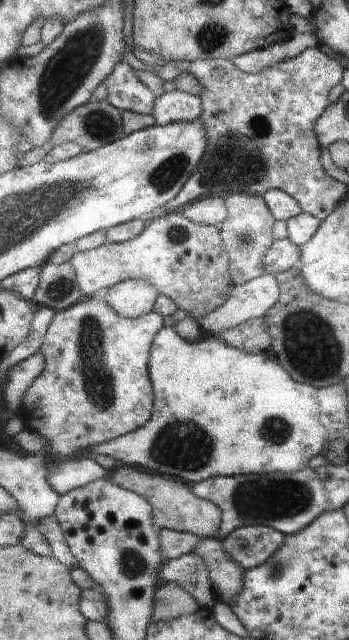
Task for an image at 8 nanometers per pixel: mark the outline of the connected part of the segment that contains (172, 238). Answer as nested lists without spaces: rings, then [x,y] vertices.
[[[179,211],[149,221],[145,232],[133,241],[107,242],[104,246],[88,252],[79,251],[74,255],[73,263],[86,300],[104,288],[113,289],[117,284],[127,280],[147,280],[158,287],[160,294],[173,298],[179,308],[190,310],[191,316],[197,321],[198,318],[224,306],[232,297],[236,287],[232,260],[226,250],[221,229],[217,226],[198,224]]]

